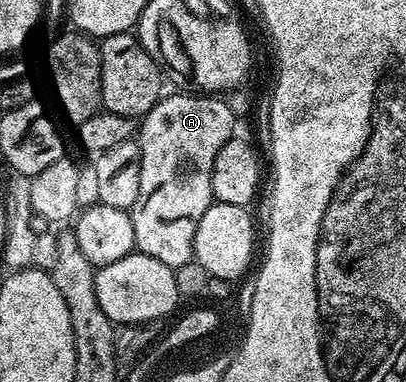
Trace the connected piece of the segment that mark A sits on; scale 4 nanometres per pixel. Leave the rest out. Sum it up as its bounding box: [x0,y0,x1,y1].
[128,93,236,270]

